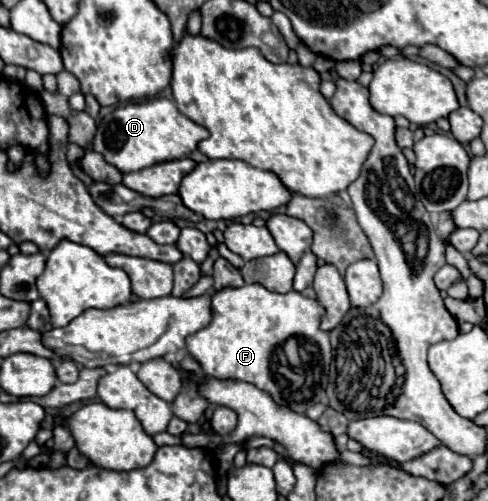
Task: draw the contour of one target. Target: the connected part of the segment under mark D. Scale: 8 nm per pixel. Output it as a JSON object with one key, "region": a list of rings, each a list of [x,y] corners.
{"region":[[[153,98],[139,104],[119,106],[115,112],[107,114],[99,122],[97,134],[89,144],[89,148],[99,152],[105,158],[105,162],[113,164],[125,174],[125,172],[143,170],[159,162],[185,158],[197,148],[199,140],[205,140],[205,138],[207,138],[207,130],[195,124],[193,120],[189,120],[187,116],[183,116],[175,108],[173,100]]]}

